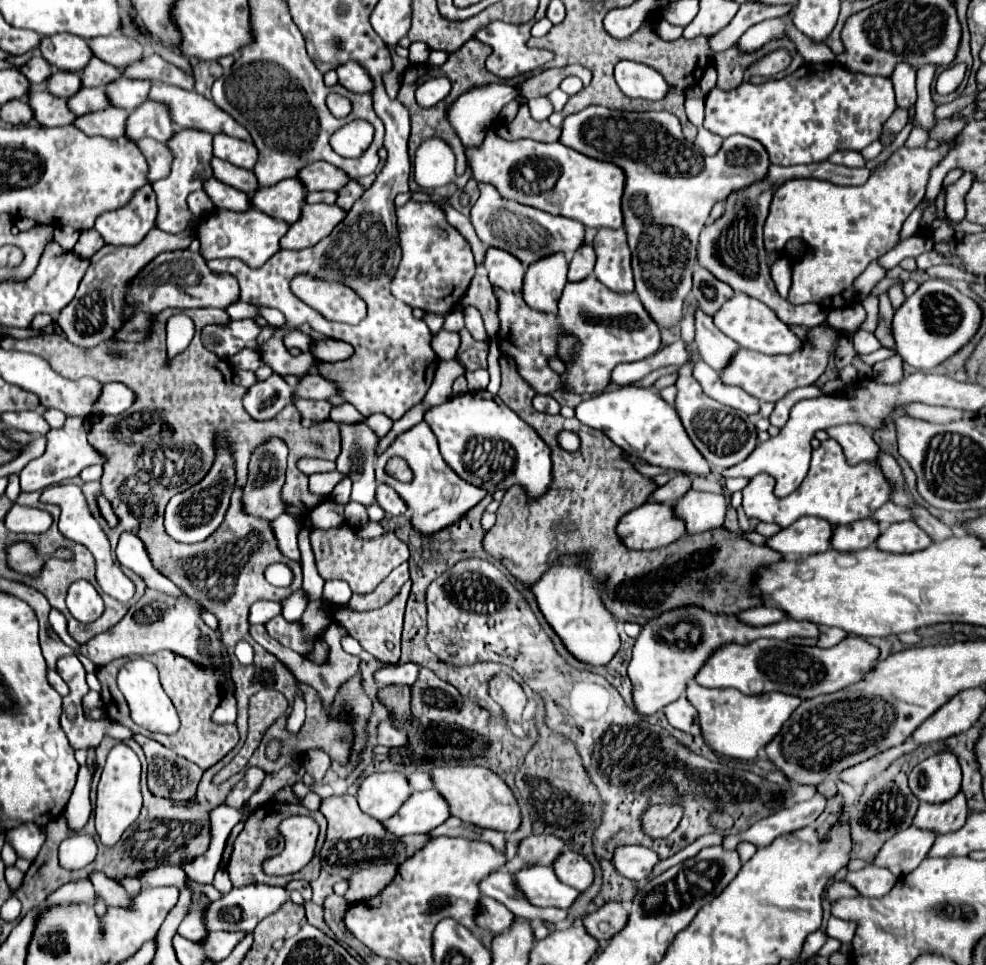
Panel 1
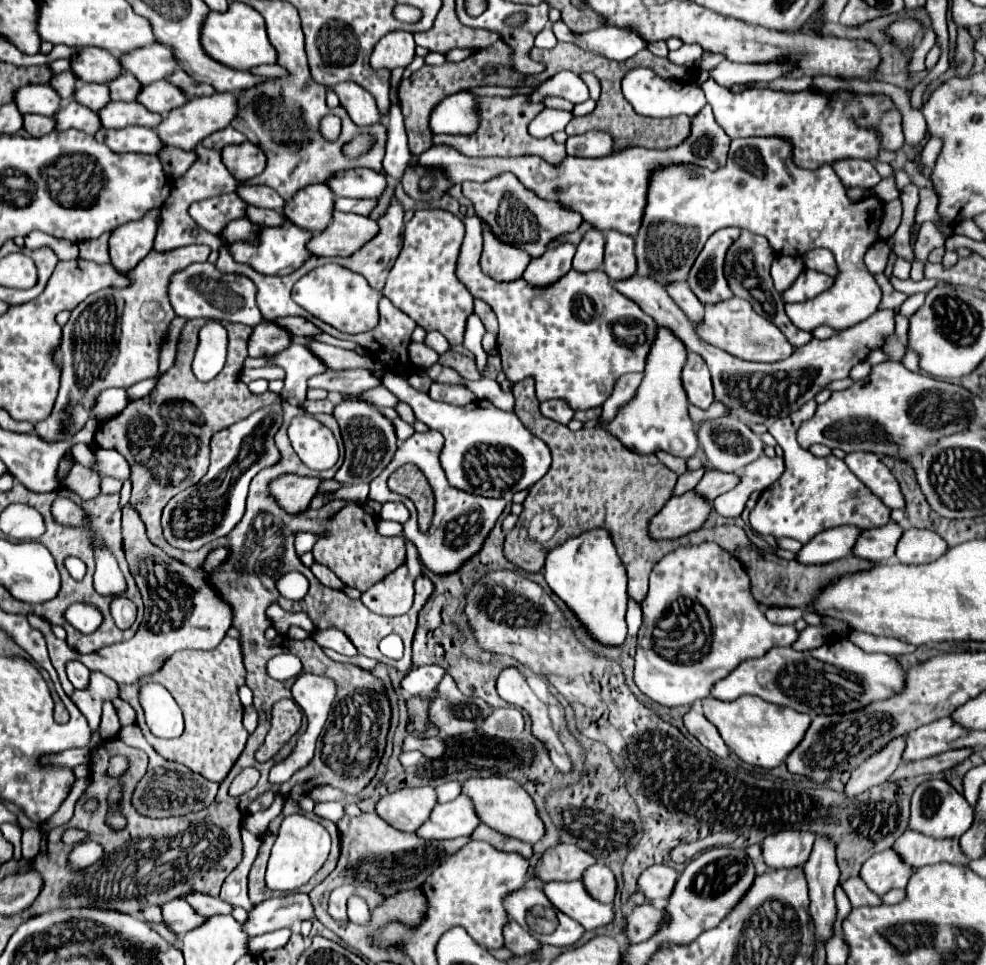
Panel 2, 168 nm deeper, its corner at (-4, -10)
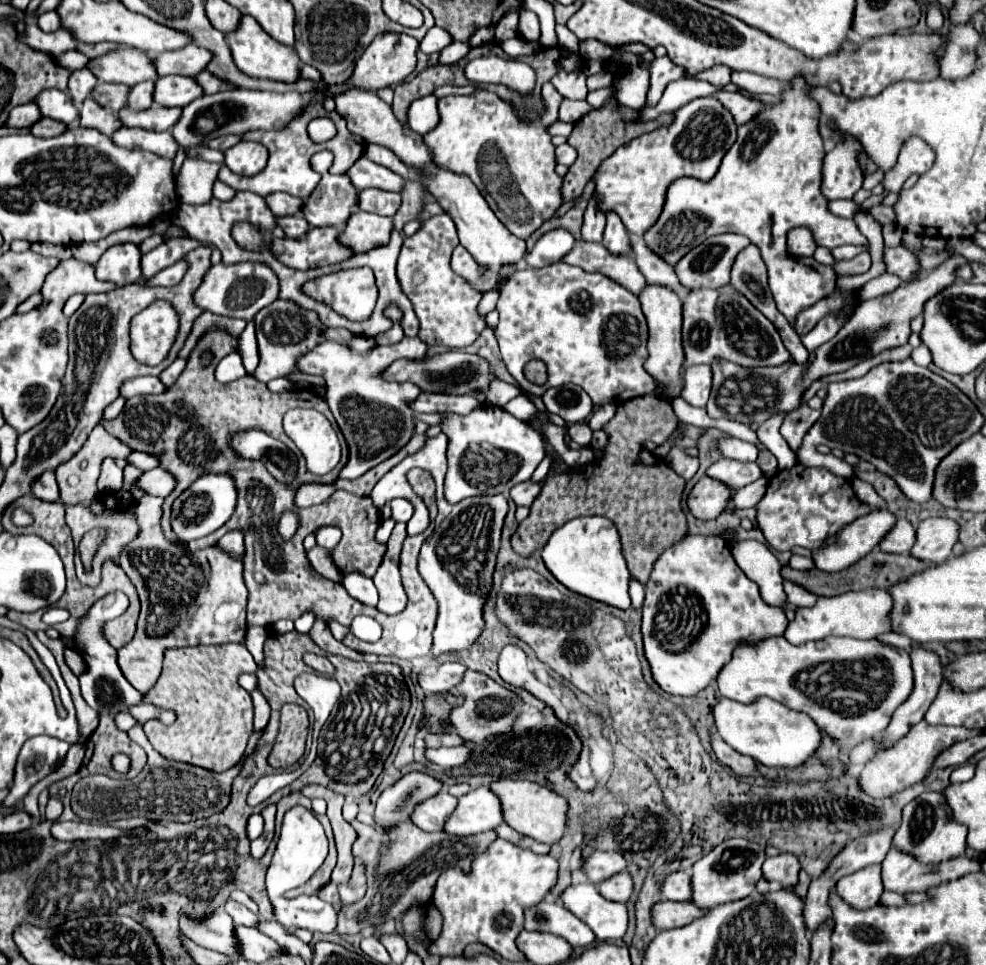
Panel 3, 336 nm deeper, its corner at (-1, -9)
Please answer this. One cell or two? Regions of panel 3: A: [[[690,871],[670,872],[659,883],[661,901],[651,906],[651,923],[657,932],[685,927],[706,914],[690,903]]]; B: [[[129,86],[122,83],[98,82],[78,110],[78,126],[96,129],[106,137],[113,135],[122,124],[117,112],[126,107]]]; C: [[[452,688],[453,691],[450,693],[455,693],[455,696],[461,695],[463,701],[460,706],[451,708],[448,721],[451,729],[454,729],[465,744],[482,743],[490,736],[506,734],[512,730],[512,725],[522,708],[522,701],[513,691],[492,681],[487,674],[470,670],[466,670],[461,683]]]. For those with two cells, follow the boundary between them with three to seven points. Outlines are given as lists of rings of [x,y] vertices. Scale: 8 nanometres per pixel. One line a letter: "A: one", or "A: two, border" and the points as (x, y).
A: two, border (662, 900), (670, 899), (689, 902)
B: two, border (90, 95), (105, 109), (115, 114)
C: one

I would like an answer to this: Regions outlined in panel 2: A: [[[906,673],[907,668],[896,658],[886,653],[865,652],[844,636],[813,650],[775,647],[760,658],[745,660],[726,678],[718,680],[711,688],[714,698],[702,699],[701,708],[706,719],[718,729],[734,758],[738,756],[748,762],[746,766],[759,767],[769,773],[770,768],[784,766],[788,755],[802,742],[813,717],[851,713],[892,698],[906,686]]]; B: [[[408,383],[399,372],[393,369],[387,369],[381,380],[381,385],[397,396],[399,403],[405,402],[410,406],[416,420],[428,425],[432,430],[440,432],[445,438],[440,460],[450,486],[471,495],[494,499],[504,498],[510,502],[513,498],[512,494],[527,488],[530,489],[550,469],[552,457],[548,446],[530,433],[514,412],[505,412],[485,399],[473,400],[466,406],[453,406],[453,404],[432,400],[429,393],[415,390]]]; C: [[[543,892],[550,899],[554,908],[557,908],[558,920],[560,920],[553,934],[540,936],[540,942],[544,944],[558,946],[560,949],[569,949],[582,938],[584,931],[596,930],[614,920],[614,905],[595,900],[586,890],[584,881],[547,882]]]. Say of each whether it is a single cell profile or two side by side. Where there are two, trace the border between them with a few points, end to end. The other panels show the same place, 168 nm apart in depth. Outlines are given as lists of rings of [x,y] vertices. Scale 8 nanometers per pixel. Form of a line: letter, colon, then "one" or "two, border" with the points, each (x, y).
A: two, border (714, 697), (732, 700), (744, 694), (757, 695), (769, 702), (808, 713), (812, 717)
B: one
C: two, border (557, 911), (559, 910), (569, 915), (585, 930)

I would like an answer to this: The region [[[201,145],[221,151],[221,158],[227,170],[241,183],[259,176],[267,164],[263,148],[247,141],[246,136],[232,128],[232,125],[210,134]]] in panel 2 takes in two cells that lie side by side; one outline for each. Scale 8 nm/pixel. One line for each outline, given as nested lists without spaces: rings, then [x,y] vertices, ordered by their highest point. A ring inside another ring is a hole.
[[[230,125],[224,130],[210,134],[208,138],[201,142],[201,145],[204,145],[205,148],[221,151],[228,145],[242,144],[244,142],[247,142],[246,136]]]
[[[250,141],[226,146],[221,158],[229,173],[241,183],[259,176],[267,164],[263,148]]]

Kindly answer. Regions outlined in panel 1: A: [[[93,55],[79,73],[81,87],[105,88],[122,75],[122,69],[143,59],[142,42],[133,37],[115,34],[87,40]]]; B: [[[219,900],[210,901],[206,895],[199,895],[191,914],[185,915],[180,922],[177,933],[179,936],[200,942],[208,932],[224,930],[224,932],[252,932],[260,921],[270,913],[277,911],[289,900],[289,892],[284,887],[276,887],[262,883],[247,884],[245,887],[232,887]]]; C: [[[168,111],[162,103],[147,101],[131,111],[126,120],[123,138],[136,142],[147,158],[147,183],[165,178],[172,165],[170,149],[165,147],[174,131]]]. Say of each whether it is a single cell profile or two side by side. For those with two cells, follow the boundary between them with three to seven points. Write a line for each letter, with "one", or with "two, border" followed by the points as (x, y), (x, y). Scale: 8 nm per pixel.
A: two, border (93, 54), (95, 57), (121, 69)
B: two, border (211, 901), (204, 908), (203, 913), (204, 927), (208, 931)
C: two, border (136, 142), (140, 138), (148, 136), (164, 143)

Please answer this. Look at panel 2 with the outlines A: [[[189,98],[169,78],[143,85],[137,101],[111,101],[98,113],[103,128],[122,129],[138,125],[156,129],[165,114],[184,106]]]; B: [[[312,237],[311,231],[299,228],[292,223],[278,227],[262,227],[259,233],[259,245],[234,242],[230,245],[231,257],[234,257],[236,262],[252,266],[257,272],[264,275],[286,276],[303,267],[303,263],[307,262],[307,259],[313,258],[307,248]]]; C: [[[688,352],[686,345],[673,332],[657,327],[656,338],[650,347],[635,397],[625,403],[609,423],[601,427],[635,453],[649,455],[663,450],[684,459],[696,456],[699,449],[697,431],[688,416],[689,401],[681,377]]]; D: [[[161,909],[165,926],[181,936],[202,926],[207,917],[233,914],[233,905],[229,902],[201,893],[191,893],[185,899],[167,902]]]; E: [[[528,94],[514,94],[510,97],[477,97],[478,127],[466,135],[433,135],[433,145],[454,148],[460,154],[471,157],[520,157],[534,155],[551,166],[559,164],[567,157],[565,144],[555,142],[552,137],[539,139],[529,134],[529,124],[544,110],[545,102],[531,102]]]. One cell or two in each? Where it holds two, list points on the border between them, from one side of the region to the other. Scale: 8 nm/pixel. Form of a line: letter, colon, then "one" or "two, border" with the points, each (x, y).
A: two, border (136, 101), (149, 109), (162, 117)
B: one
C: one
D: two, border (185, 898), (200, 914), (206, 917)
E: one

